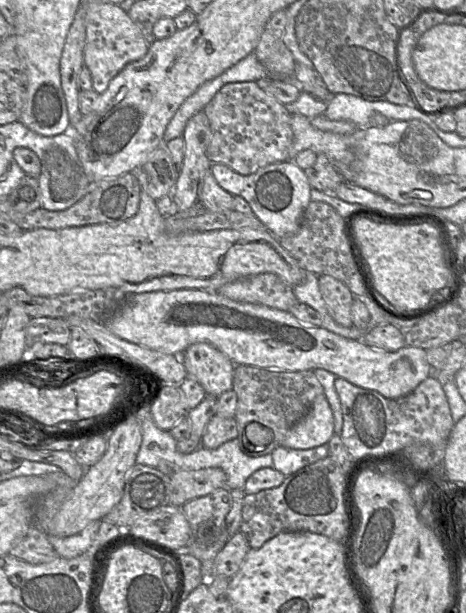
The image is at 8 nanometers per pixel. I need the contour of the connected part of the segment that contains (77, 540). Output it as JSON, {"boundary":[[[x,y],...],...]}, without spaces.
{"boundary":[[[94,520],[77,534],[67,537],[49,536],[49,541],[58,557],[66,559],[78,557],[84,554],[93,544],[100,523],[101,520]]]}

